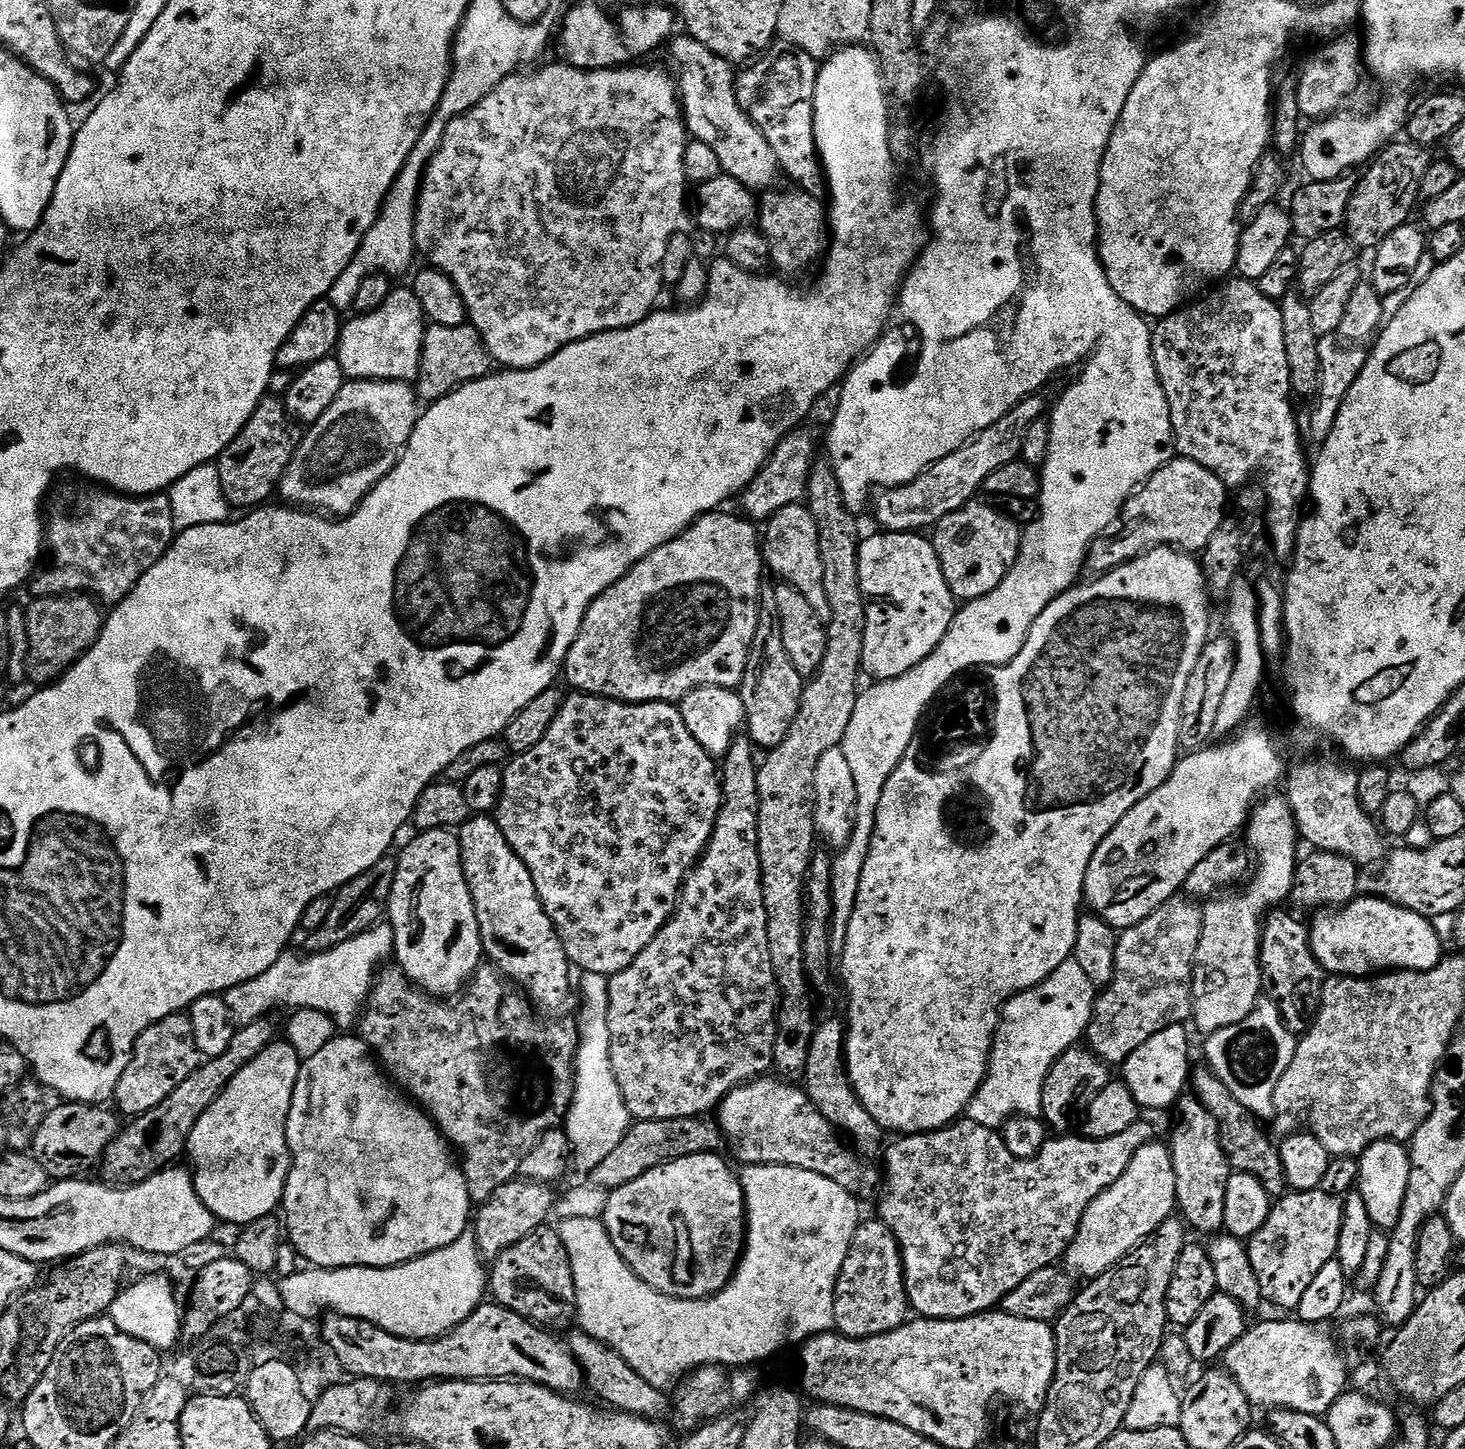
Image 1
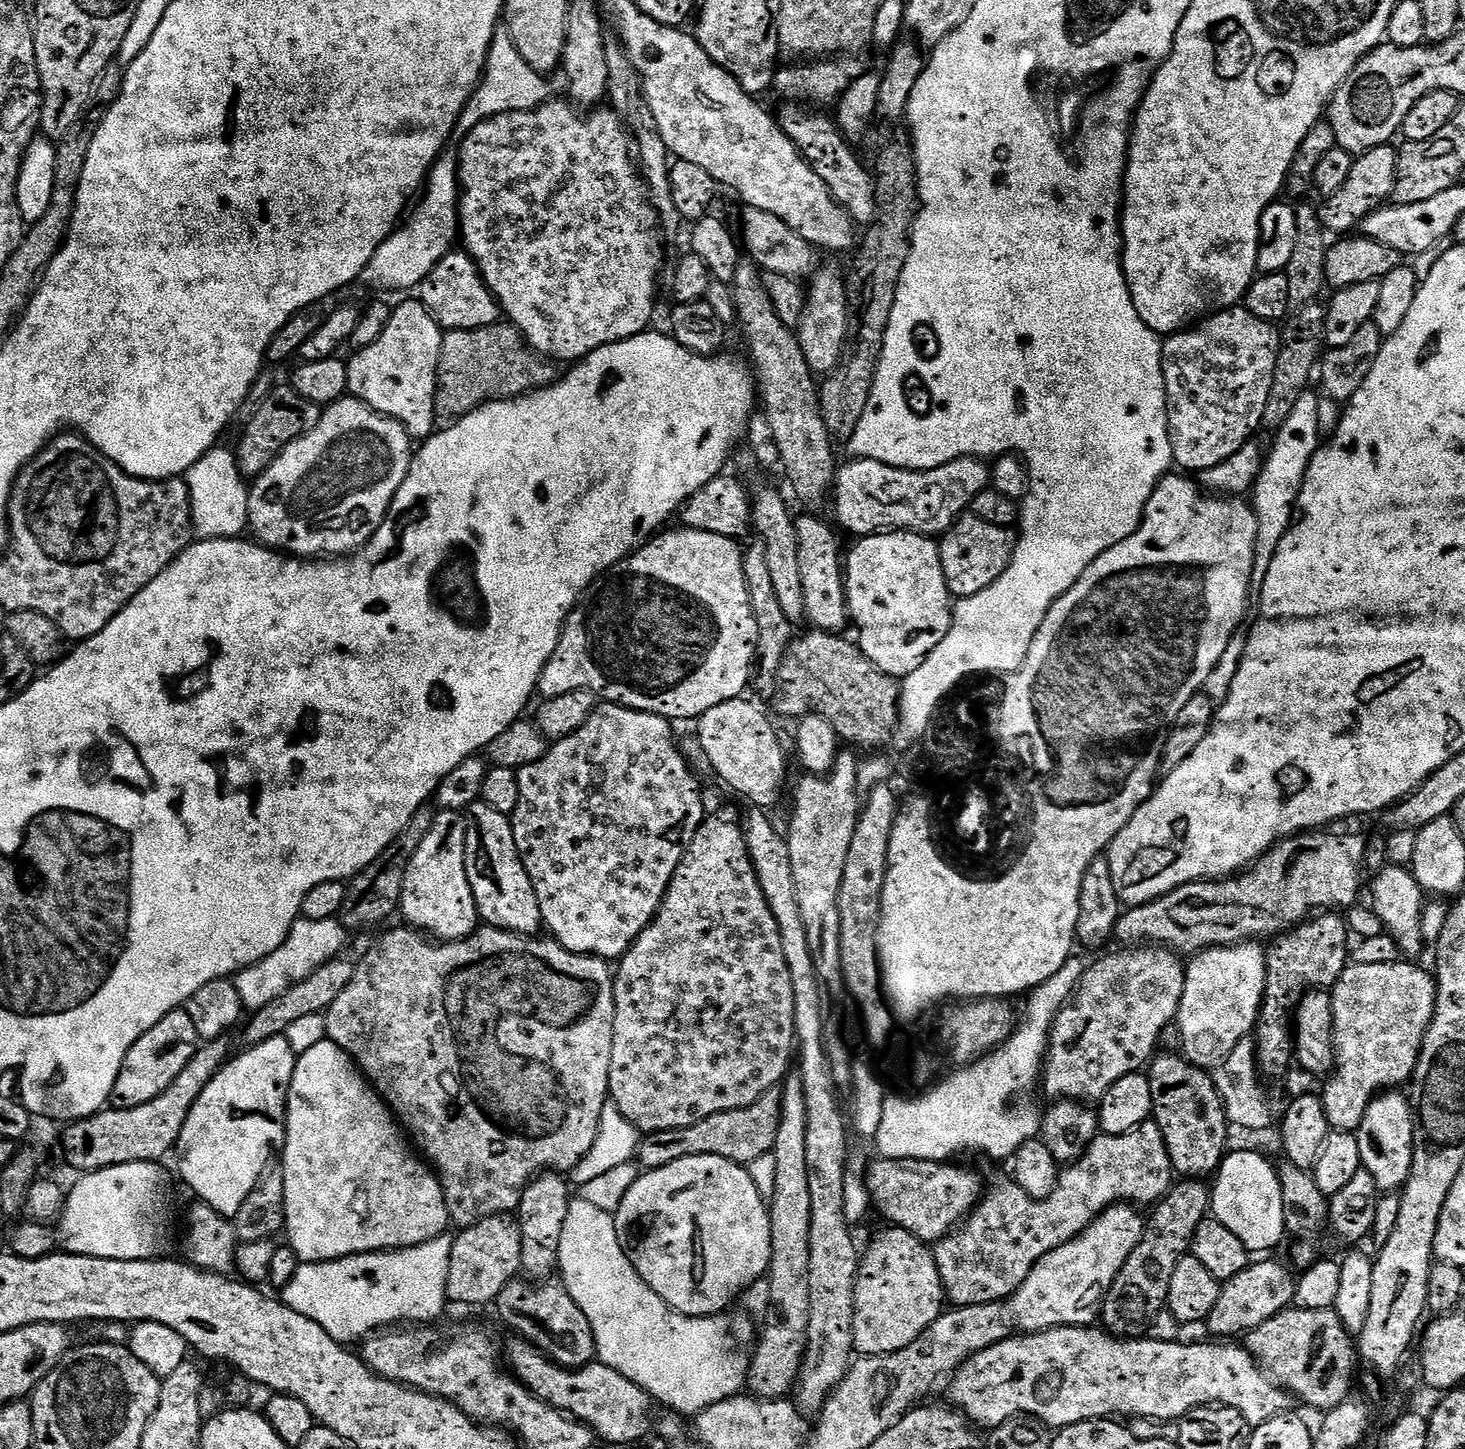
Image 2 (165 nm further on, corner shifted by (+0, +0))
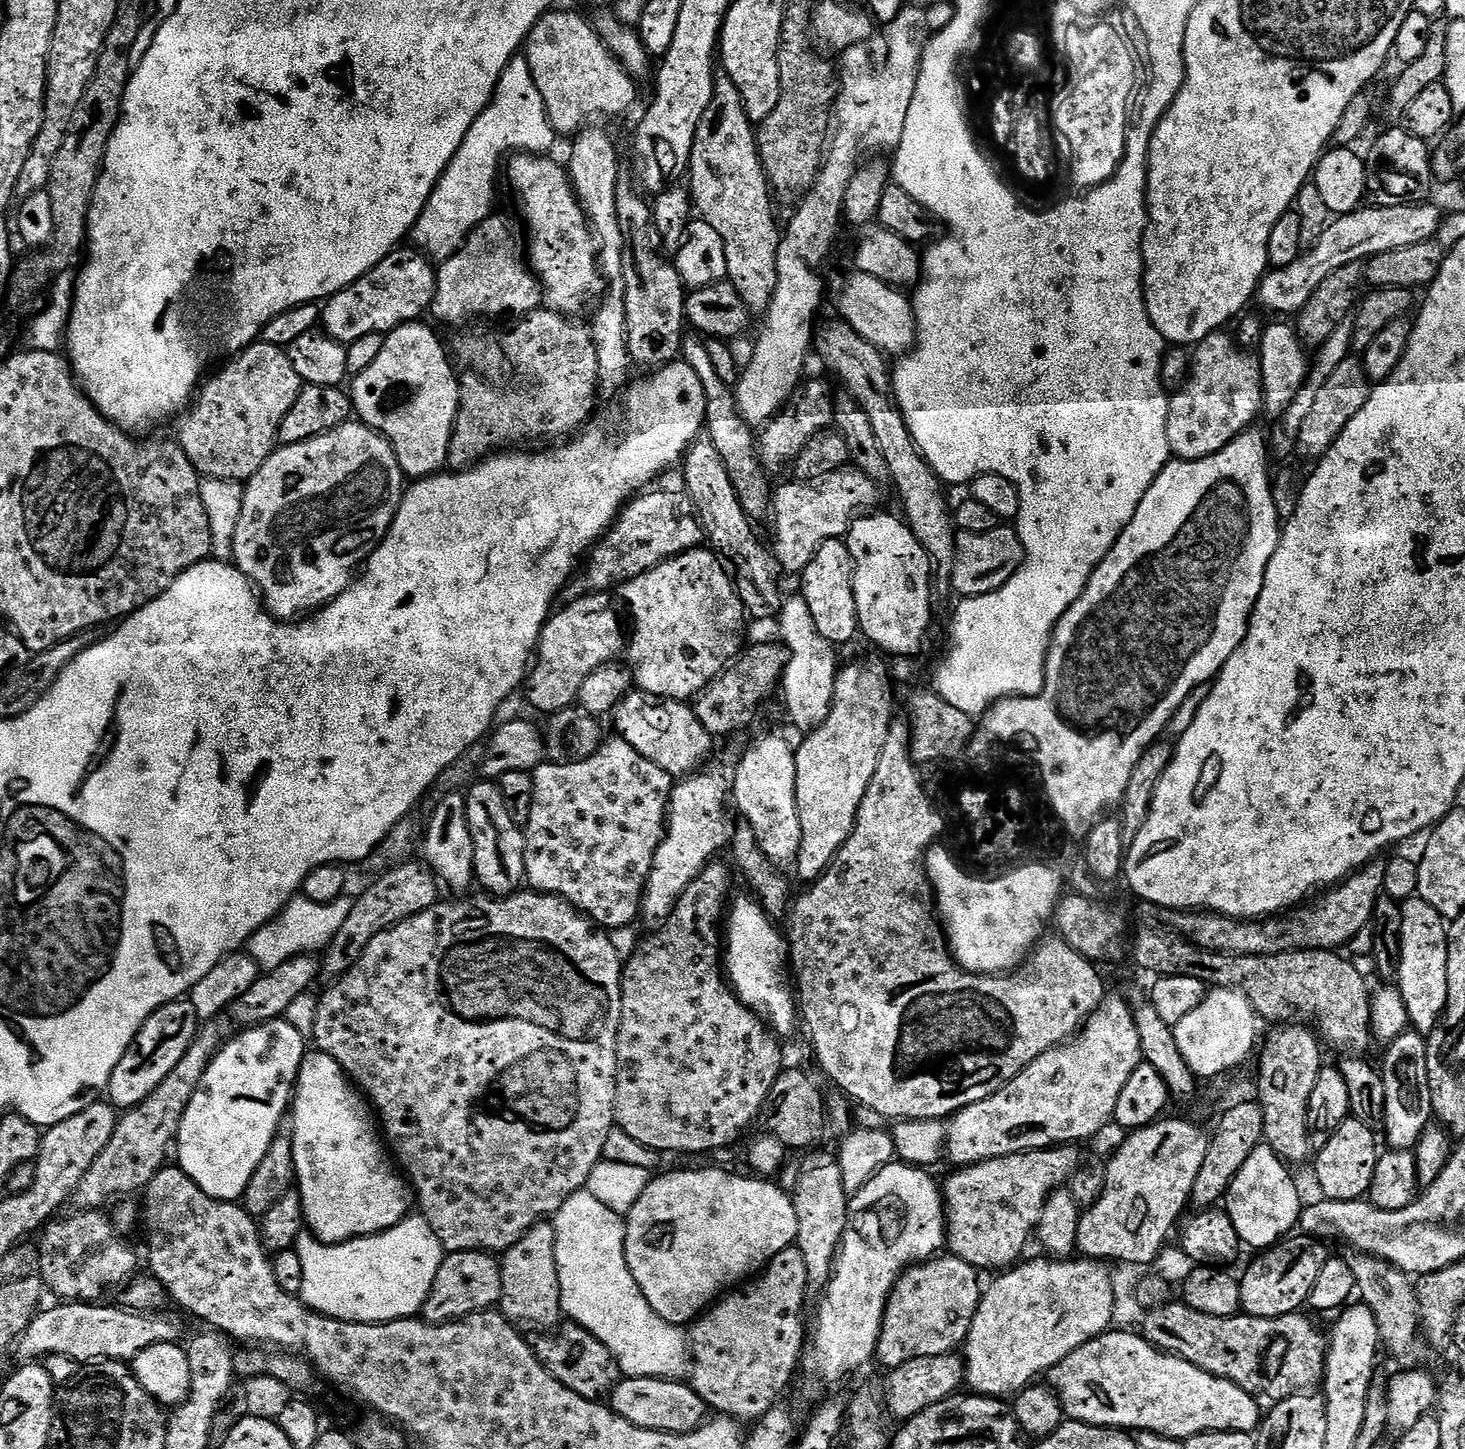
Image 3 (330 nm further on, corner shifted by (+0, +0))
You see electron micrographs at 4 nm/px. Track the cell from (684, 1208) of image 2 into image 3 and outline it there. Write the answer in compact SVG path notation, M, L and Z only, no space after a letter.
M688 1168L685 1172L668 1172L665 1176L657 1175L642 1190L642 1198L634 1202L634 1206L628 1212L624 1226L624 1249L626 1250L626 1266L630 1266L630 1274L634 1274L634 1282L642 1290L646 1302L666 1322L688 1326L693 1323L705 1310L712 1307L729 1290L745 1283L749 1278L764 1271L770 1261L782 1254L782 1250L793 1247L798 1234L798 1214L794 1210L794 1202L791 1195L779 1183L768 1178L753 1178L751 1175L740 1176L735 1171L723 1172L720 1168Z

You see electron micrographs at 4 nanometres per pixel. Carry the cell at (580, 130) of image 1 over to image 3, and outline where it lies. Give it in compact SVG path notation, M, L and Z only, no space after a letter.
M513 155L507 161L506 176L508 172L508 184L520 203L520 216L528 223L526 263L540 282L543 303L553 312L576 314L572 312L582 311L605 291L606 281L600 275L598 253L588 220L580 209L565 165L548 159L552 158Z

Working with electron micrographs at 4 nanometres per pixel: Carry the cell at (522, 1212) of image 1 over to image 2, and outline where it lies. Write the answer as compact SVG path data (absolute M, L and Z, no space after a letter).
M507 1216L482 1218L474 1226L463 1229L452 1242L450 1250L450 1270L448 1271L448 1298L454 1305L469 1304L476 1308L479 1304L491 1305L506 1290L510 1281L521 1275L522 1234L520 1221Z

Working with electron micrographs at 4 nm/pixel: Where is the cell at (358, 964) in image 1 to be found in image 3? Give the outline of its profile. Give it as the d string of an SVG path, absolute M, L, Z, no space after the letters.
M303 894L297 895L288 903L269 924L263 924L259 930L249 938L246 951L250 958L259 966L261 972L278 970L290 958L305 954L320 954L331 945L334 934L338 934L342 922L350 915L352 900L342 895L334 902L310 902Z

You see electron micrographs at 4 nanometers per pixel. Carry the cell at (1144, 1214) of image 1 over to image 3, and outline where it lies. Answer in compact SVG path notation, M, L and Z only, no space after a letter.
M1043 1259L1017 1263L1001 1271L997 1275L1000 1277L983 1289L974 1322L962 1345L964 1378L977 1396L1011 1397L1029 1387L1039 1372L1046 1374L1066 1354L1074 1354L1078 1346L1113 1327L1112 1277L1101 1261Z

